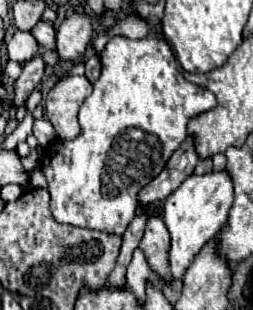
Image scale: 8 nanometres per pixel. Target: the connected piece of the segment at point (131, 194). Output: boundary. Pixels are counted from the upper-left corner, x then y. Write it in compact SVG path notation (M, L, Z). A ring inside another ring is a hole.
M149 33L147 37L135 41L121 35L111 37L99 59L101 75L93 85L93 93L85 99L79 111L79 137L49 145L43 151L41 169L49 183L47 189L51 193L51 213L55 221L123 235L139 207L139 191L163 171L173 151L187 139L189 119L213 109L217 99L209 89L199 87L183 77L171 45L157 33ZM125 129L141 129L149 135L125 135Z

